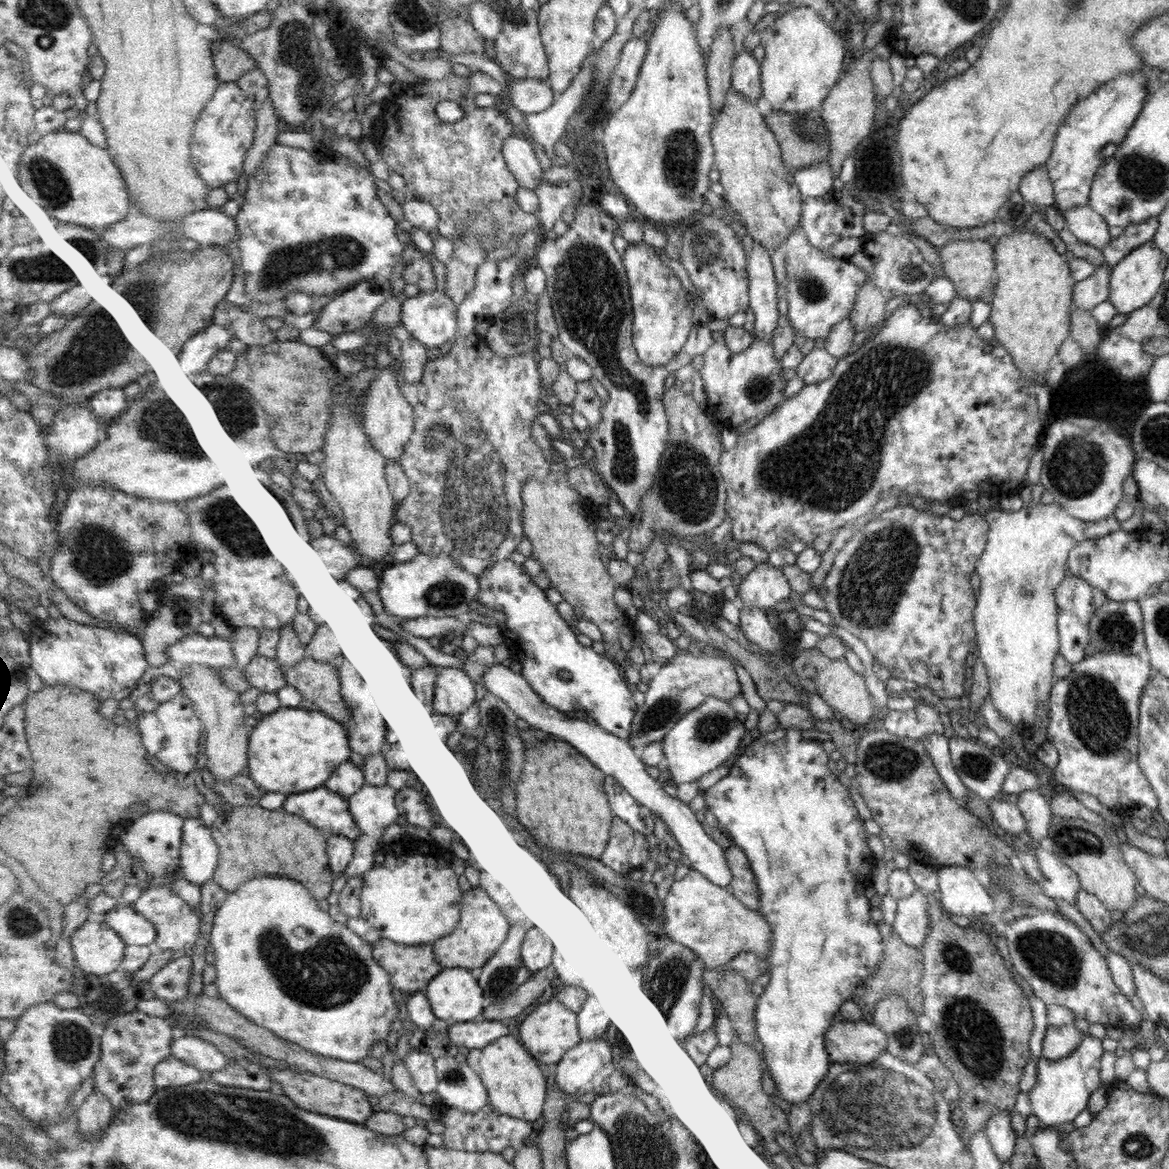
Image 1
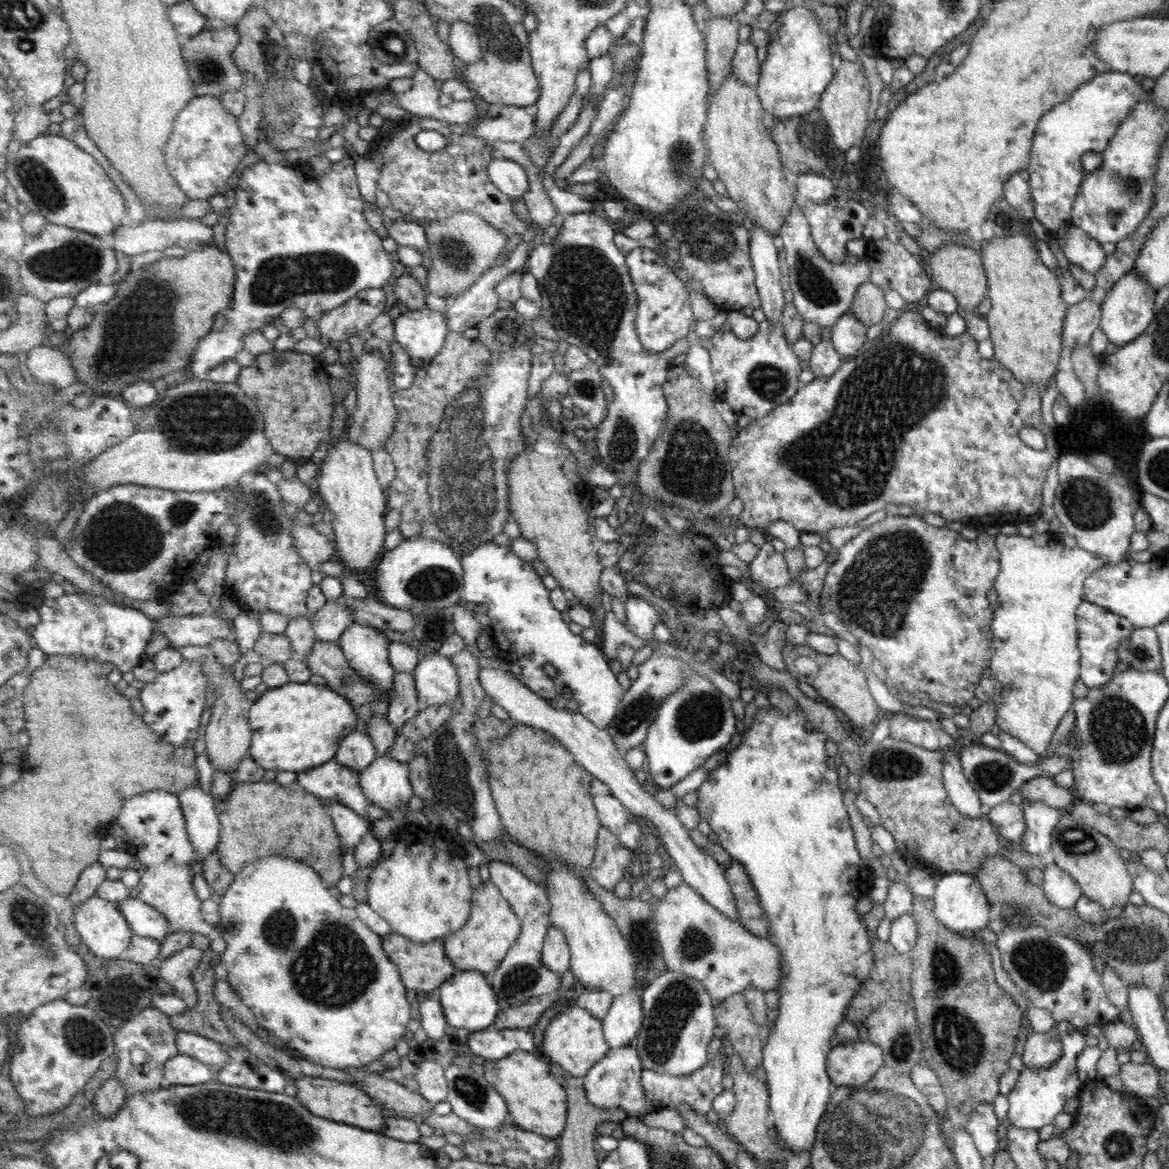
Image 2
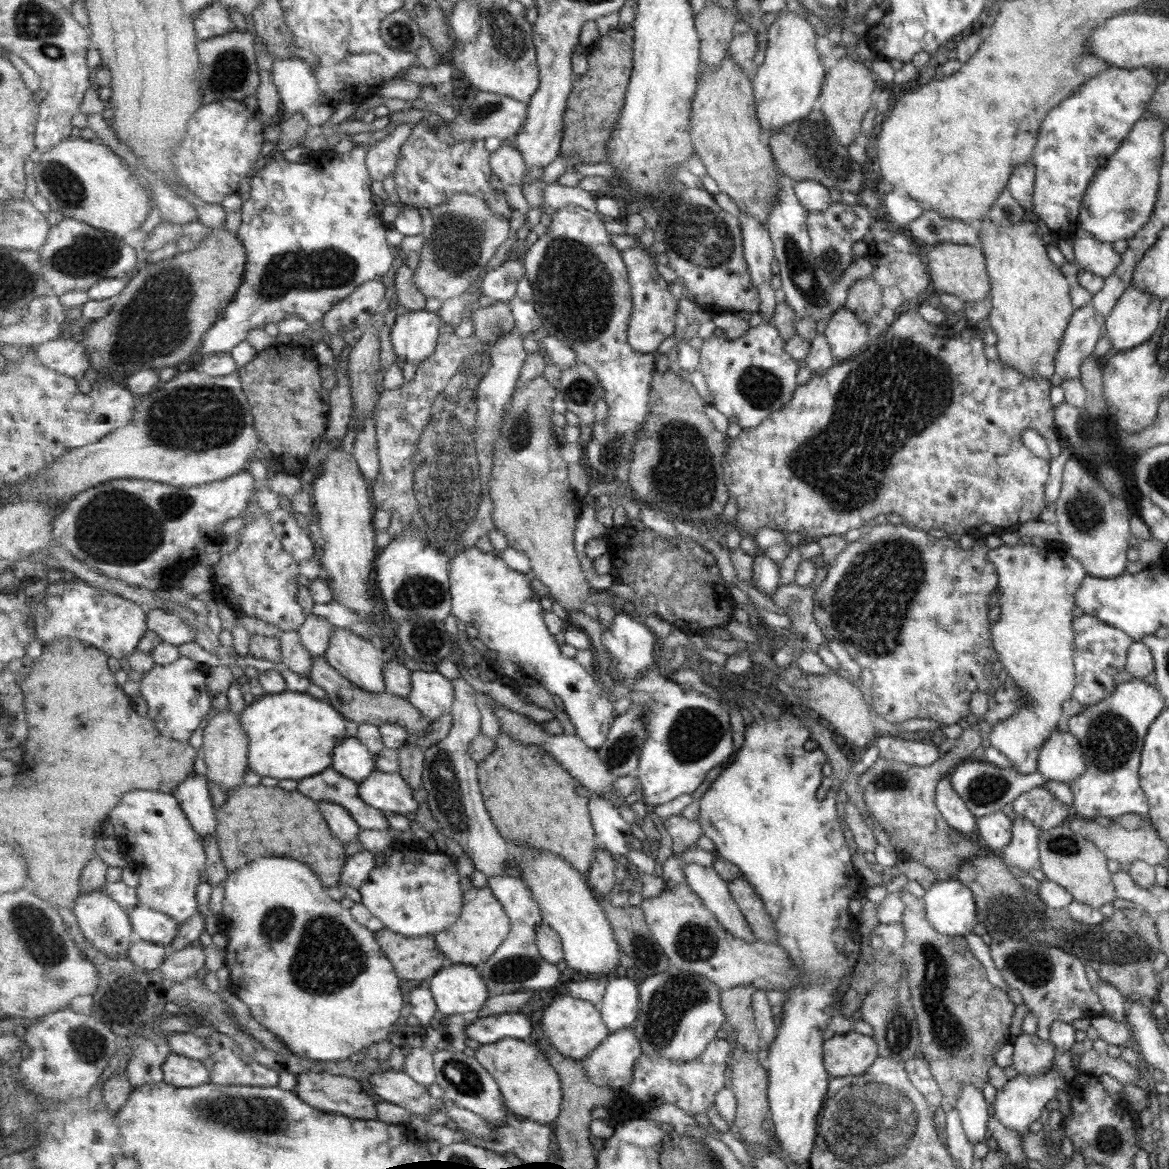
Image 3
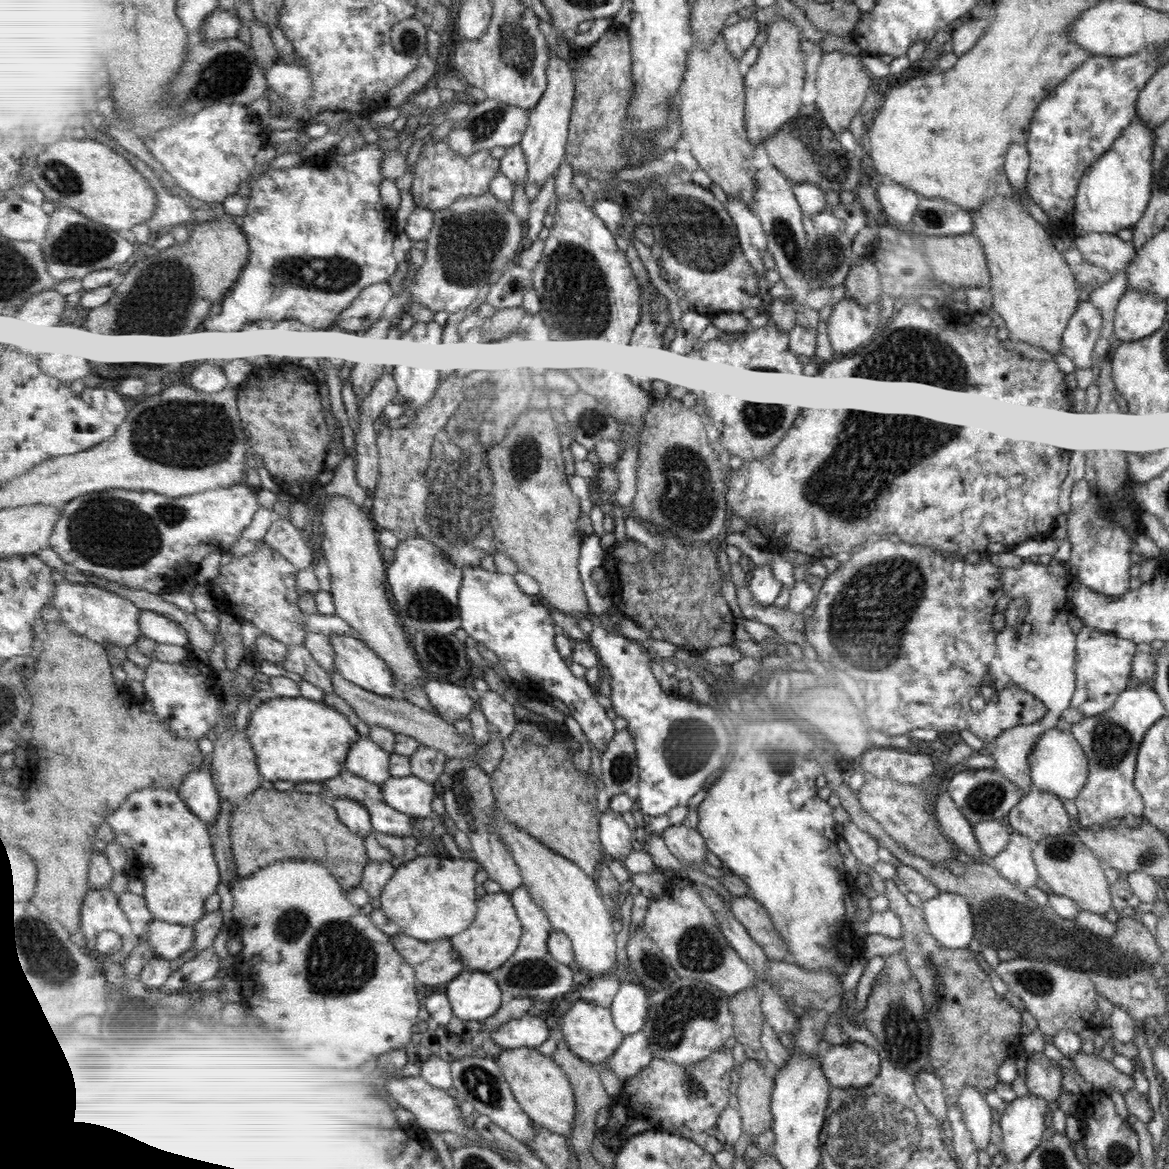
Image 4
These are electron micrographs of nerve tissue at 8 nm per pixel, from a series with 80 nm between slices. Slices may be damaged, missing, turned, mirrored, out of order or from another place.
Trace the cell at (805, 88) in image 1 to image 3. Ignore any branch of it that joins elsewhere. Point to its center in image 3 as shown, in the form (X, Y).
(792, 77)

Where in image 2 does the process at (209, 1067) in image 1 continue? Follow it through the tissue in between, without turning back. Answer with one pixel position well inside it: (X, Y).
(211, 1053)

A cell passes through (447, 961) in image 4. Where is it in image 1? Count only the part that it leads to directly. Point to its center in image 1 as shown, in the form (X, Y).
(411, 968)

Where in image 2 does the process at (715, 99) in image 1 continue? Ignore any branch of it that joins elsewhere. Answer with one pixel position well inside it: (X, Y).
(722, 34)

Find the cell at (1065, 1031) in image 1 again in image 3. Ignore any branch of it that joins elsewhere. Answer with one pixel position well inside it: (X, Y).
(1032, 1055)

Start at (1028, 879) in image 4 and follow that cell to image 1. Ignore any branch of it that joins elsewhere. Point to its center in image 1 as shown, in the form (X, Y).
(1036, 808)

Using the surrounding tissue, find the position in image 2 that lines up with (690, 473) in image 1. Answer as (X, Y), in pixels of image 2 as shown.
(694, 459)

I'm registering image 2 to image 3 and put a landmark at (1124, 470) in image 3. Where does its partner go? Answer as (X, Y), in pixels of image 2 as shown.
(1124, 465)

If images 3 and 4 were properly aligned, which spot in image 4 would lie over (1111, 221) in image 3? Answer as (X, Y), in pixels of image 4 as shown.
(1112, 211)

